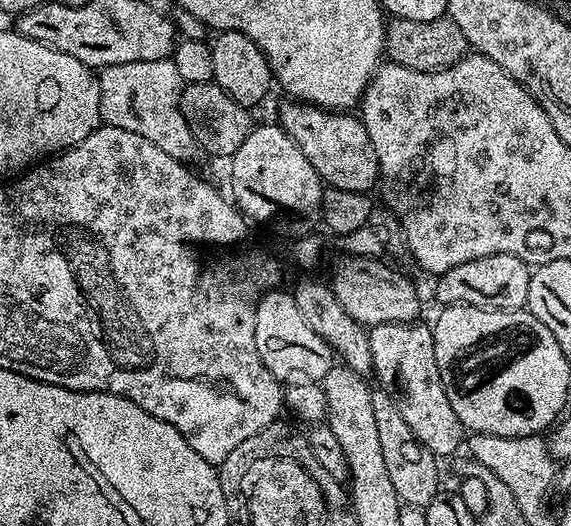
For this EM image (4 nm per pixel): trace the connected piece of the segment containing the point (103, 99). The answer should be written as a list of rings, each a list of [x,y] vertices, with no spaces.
[[[173,60],[109,65],[100,70],[97,82],[101,120],[104,124],[123,127],[123,131],[135,131],[135,135],[151,139],[155,147],[186,163],[192,162],[192,157],[199,153],[195,135],[191,135],[191,127],[187,127],[187,119],[183,119],[183,82]]]

